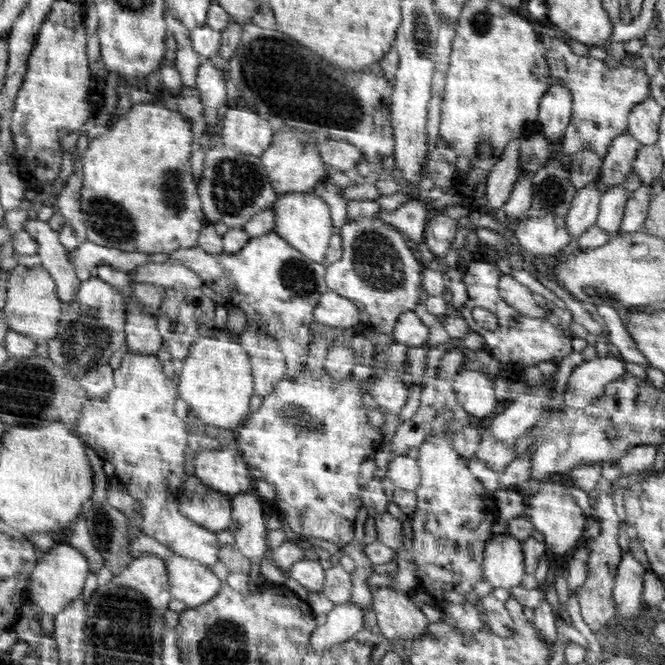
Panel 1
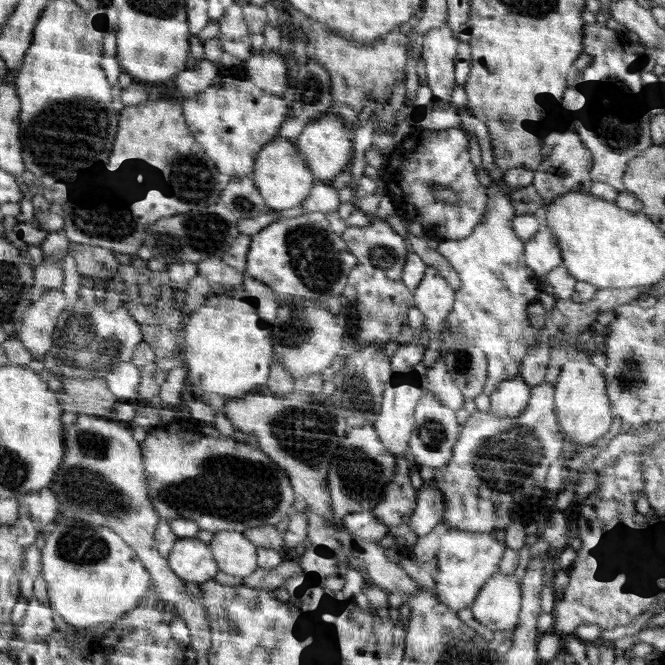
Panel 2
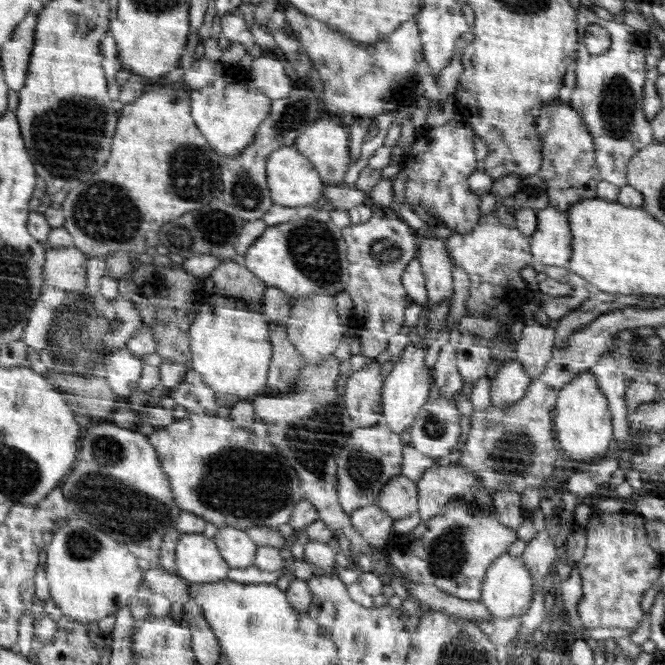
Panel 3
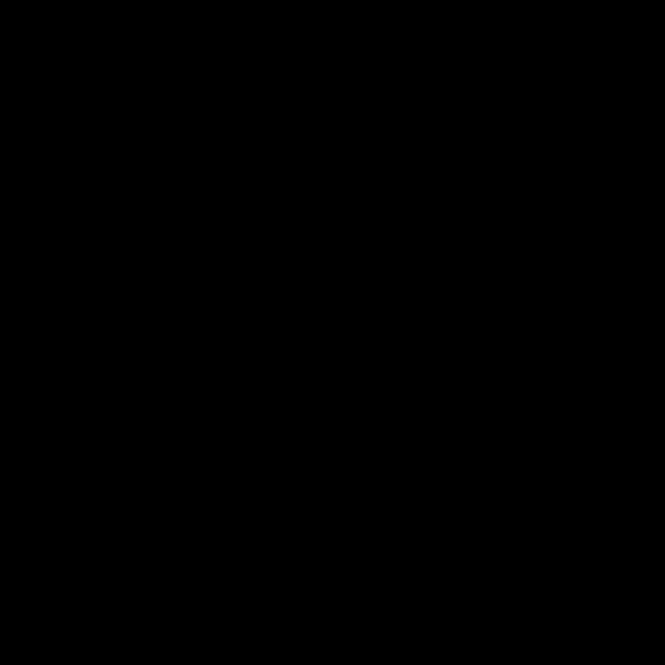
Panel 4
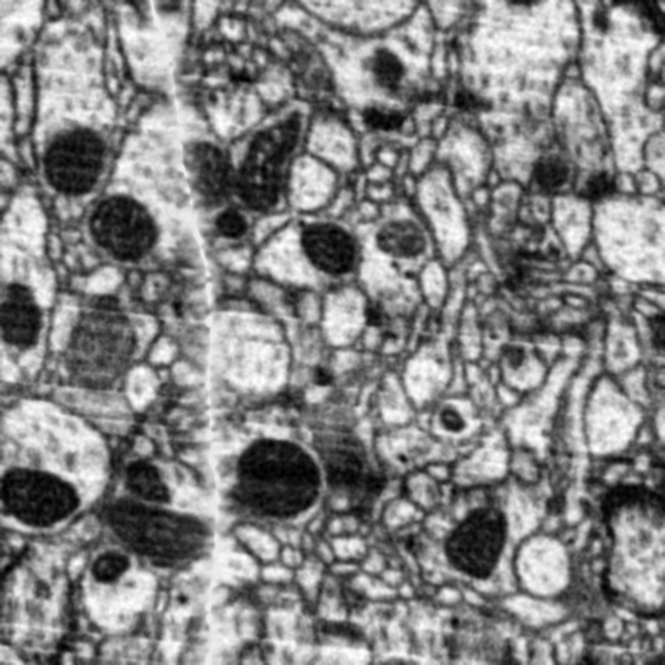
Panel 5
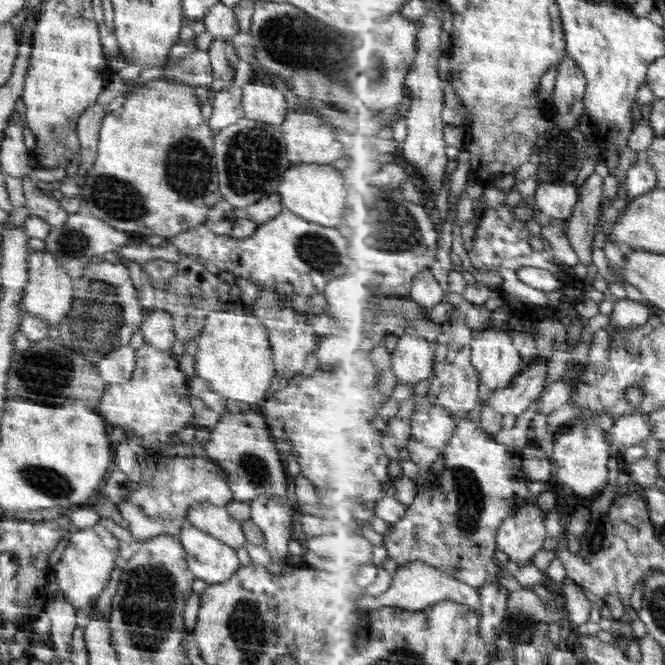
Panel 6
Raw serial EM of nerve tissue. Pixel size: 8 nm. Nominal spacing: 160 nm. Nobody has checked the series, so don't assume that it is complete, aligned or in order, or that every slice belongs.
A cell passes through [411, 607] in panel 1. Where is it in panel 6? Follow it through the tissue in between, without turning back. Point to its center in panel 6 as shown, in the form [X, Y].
[416, 586]

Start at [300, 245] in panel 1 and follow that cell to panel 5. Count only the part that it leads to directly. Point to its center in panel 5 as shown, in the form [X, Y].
[313, 185]

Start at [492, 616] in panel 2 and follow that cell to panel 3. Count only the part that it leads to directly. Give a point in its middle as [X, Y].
[509, 593]

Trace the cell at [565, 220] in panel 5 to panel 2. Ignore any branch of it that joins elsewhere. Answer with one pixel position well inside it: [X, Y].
[542, 252]

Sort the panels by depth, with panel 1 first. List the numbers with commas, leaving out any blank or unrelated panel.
1, 6, 5, 3, 2

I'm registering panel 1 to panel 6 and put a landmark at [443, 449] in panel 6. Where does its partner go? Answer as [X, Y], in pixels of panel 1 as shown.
[420, 492]

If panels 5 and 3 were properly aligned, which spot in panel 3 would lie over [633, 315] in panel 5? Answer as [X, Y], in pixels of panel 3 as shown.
[616, 329]

